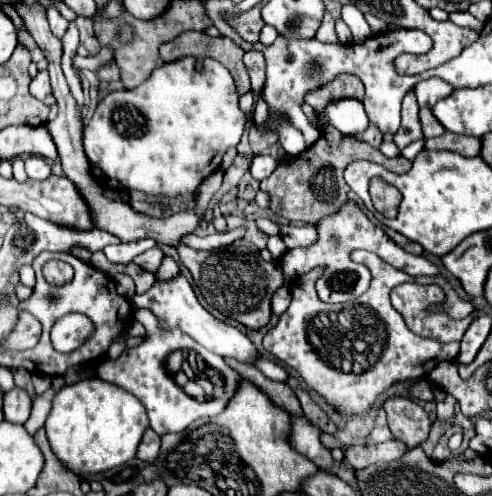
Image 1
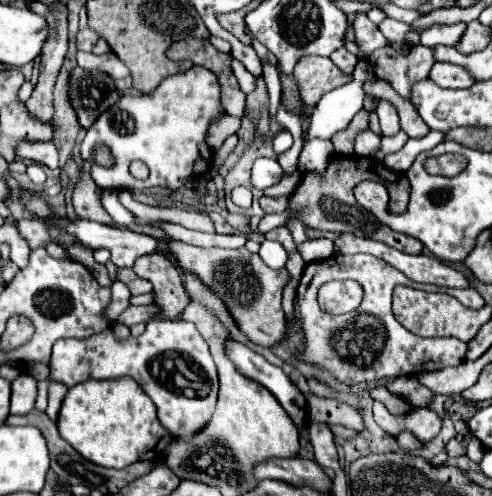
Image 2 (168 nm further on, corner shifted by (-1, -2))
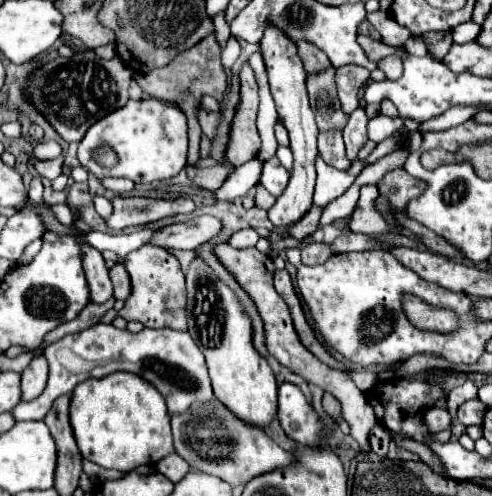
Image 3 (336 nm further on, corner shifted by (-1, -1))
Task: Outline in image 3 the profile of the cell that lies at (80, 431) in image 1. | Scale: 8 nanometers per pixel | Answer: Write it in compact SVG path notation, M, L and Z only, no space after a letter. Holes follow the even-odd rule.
M111 373L101 379L87 379L79 383L71 397L71 427L77 435L77 445L81 447L81 455L87 461L93 461L105 469L115 471L131 471L141 465L155 465L163 457L173 453L169 411L163 395L153 387L147 379L135 373Z

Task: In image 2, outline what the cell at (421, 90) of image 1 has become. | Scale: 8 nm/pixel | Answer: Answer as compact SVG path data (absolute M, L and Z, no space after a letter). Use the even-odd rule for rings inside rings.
M435 62L431 68L429 78L439 86L439 88L453 88L453 90L461 90L461 88L469 88L473 86L473 78L469 76L469 72L465 72L465 68L457 68L455 64L441 64Z

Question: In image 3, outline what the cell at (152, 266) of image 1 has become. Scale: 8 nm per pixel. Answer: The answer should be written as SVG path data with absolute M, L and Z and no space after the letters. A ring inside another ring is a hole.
M145 245L137 251L131 251L123 265L131 279L131 295L125 301L125 307L119 311L119 315L127 321L139 321L145 327L151 329L177 329L187 331L187 319L185 319L185 275L179 267L179 261L173 253L169 253L163 247L157 245Z

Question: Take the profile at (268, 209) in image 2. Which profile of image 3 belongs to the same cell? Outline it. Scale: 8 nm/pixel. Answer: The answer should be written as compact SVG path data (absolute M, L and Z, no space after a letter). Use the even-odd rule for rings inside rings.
M269 25L263 33L261 39L261 51L263 51L263 61L267 67L269 75L269 85L271 85L271 95L277 105L277 113L285 129L289 131L291 139L291 151L295 157L295 167L291 171L291 179L283 195L275 201L275 205L269 209L269 219L277 229L285 229L295 225L313 205L313 187L315 187L315 159L317 159L317 125L313 111L309 107L307 99L307 87L305 87L305 69L303 63L297 55L297 45L275 25Z

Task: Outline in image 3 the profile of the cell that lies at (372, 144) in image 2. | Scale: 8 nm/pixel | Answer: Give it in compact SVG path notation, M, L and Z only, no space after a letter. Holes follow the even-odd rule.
M357 107L353 111L347 125L343 127L343 137L345 137L347 159L349 161L357 159L359 147L363 147L367 141L367 115L364 107Z

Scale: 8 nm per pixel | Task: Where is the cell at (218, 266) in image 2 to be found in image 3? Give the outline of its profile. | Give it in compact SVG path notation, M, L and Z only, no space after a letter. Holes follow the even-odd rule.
M217 245L215 247L215 253L217 257L221 259L221 263L235 275L235 279L239 281L239 285L253 297L257 309L259 309L259 315L263 317L263 323L265 323L265 335L267 335L267 349L269 353L281 363L285 365L287 369L291 369L293 373L301 375L303 379L319 385L323 391L329 391L331 395L335 395L341 403L341 411L343 411L343 419L349 423L351 427L351 437L359 443L359 449L363 453L371 453L371 447L369 447L369 431L373 429L373 425L377 423L375 415L373 415L373 409L369 407L365 395L355 387L355 383L345 377L341 371L337 369L331 369L327 367L325 363L321 363L317 357L313 357L299 341L297 333L295 333L295 327L293 327L293 321L291 321L291 313L289 313L289 307L287 303L281 299L281 295L275 291L273 287L273 269L267 267L265 263L265 257L263 253L259 253L255 247L245 247L245 249L235 249L231 245Z

